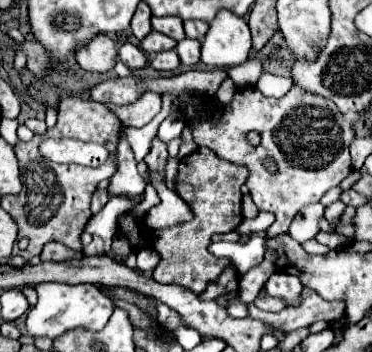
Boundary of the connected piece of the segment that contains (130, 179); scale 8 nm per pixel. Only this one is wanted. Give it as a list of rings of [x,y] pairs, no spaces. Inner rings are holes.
[[[125,127],[121,129],[117,161],[119,161],[119,169],[111,177],[109,195],[141,195],[145,191],[147,183],[135,167],[137,163],[135,163],[133,151],[131,151],[127,139],[125,139]]]

